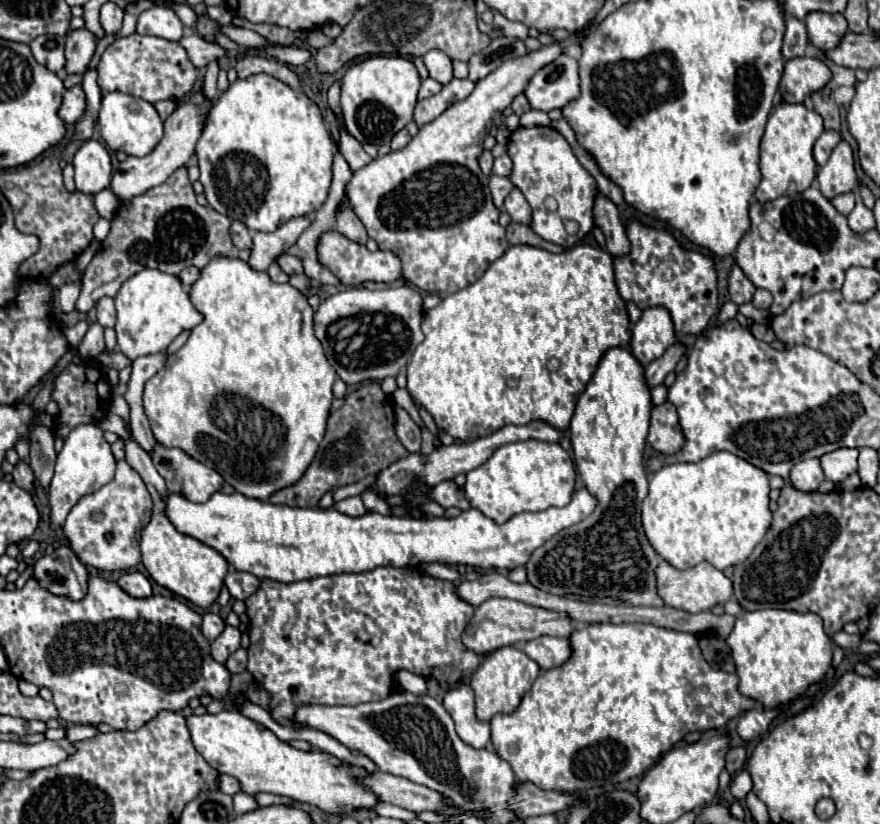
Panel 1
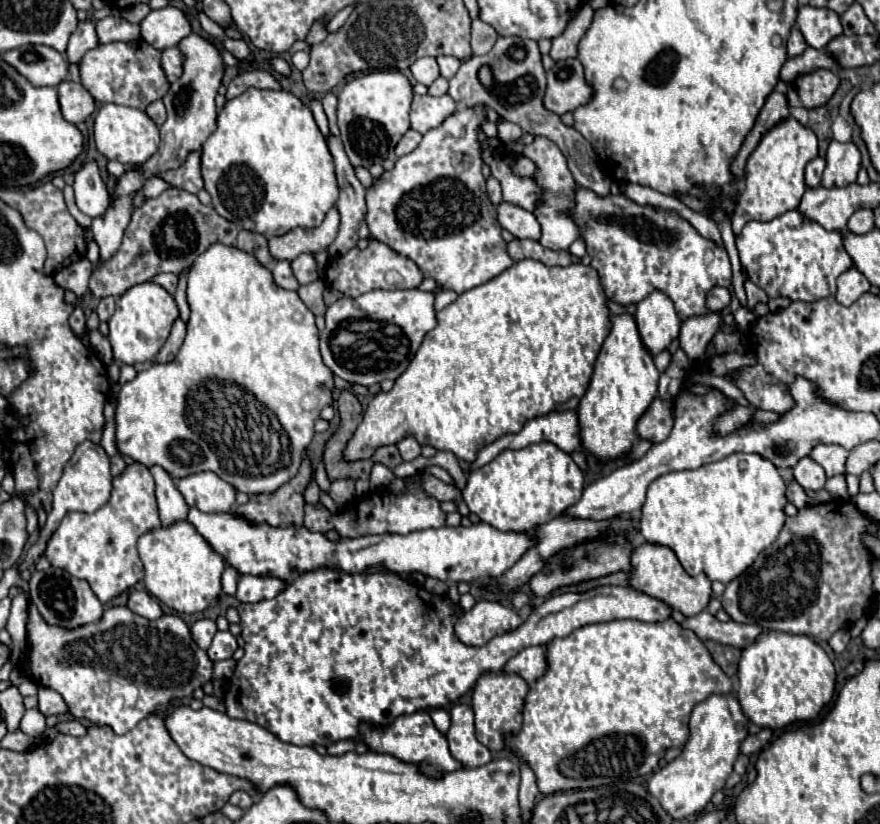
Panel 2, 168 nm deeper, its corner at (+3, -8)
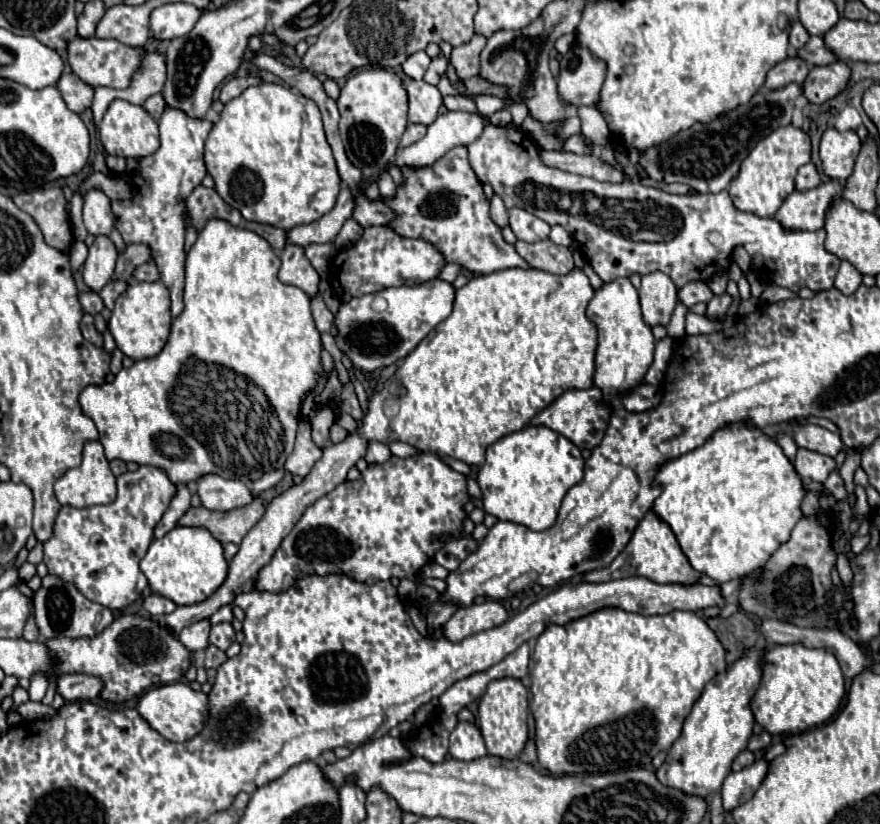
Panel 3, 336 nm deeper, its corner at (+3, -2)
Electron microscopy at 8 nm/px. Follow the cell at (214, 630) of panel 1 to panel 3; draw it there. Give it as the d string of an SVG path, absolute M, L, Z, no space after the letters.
M200 619L186 629L180 631L180 641L190 649L190 651L200 651L208 647L208 635L210 635L210 621Z

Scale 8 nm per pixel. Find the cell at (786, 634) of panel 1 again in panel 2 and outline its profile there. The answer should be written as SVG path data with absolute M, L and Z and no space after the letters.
M780 631L762 633L752 645L742 649L738 663L738 699L744 715L758 727L772 731L796 721L812 721L832 701L836 669L826 651L806 635Z

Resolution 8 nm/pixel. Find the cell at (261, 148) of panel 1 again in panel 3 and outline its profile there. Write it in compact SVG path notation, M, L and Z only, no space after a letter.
M262 83L248 87L242 95L228 101L220 113L220 121L214 123L204 151L206 169L214 179L218 195L248 221L266 225L278 225L284 231L318 221L326 215L340 193L340 177L336 173L336 161L324 135L322 119L314 101L304 95L292 93L292 89L278 83Z

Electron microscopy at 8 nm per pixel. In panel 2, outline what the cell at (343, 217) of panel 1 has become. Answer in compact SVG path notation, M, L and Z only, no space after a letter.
M330 133L328 135L328 147L330 147L330 153L332 153L334 163L336 163L336 177L338 177L338 189L340 189L340 197L336 201L336 207L340 211L340 231L338 231L336 239L334 239L334 243L328 247L328 255L330 257L338 257L338 255L344 255L346 251L354 249L358 239L366 239L370 235L370 231L368 231L368 223L366 223L366 201L364 201L366 189L362 187L362 183L358 181L358 177L354 173L354 167L346 159L346 153L344 153L340 137Z

